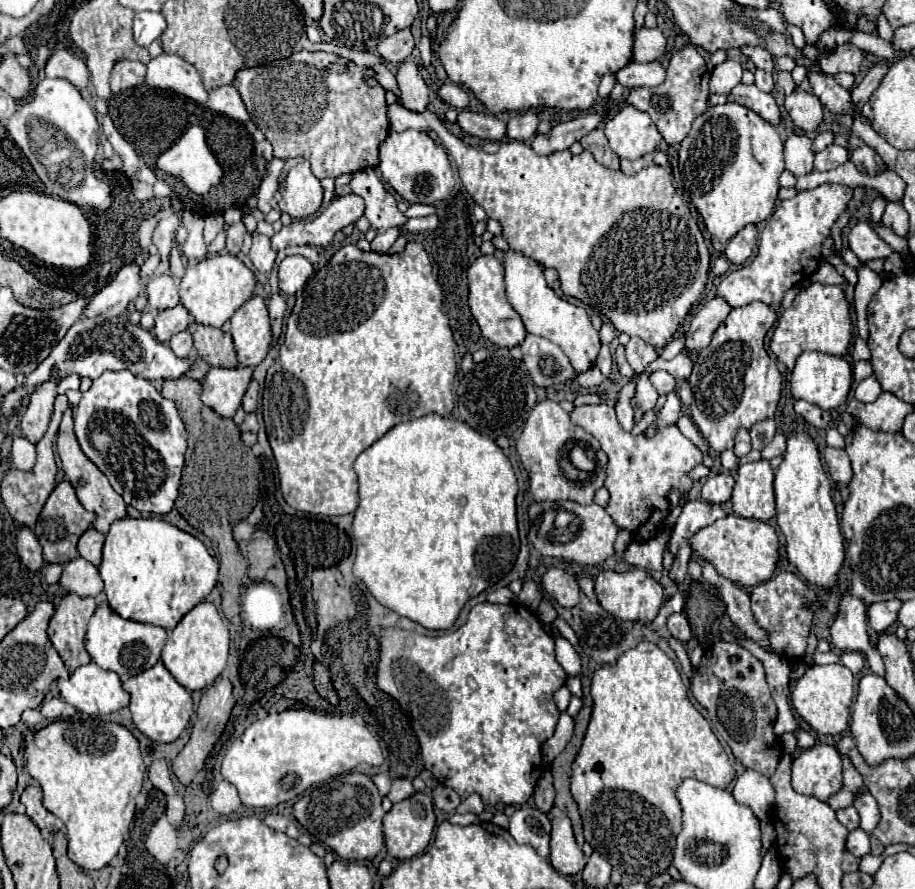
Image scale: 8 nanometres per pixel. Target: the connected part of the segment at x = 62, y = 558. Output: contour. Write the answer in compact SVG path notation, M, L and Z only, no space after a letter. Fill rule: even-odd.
M60 482L54 492L50 494L50 498L46 500L42 512L40 512L40 518L38 518L38 524L34 528L34 534L38 536L38 542L42 544L44 548L44 560L48 564L68 564L70 560L74 560L78 556L78 550L76 550L76 542L78 538L90 528L94 520L94 514L88 512L76 498L74 494L74 488L70 486L70 482Z

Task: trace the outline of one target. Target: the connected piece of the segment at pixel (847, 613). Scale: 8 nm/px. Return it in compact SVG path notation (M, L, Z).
M844 596L840 602L840 614L830 628L832 646L840 652L858 650L864 654L872 654L872 672L884 676L884 664L876 648L870 646L866 632L866 604L860 598Z

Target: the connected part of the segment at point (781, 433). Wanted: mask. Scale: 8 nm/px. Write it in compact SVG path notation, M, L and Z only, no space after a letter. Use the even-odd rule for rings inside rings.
M778 430L778 436L762 450L762 458L776 458L776 456L782 456L786 449L786 436L787 433L784 430Z

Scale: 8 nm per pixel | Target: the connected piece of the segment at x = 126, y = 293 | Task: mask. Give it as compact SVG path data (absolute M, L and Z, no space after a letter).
M126 264L116 278L102 288L88 304L84 316L120 316L132 300L142 292L142 276L138 264Z

